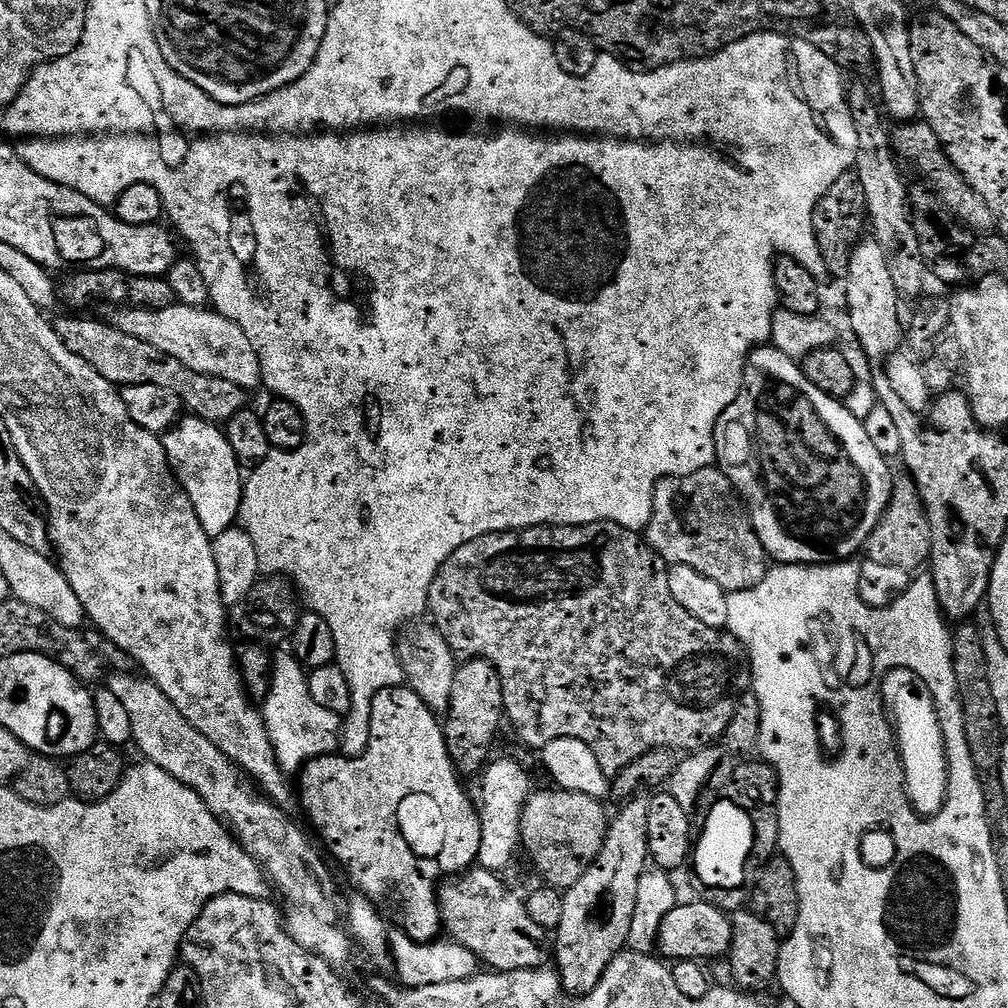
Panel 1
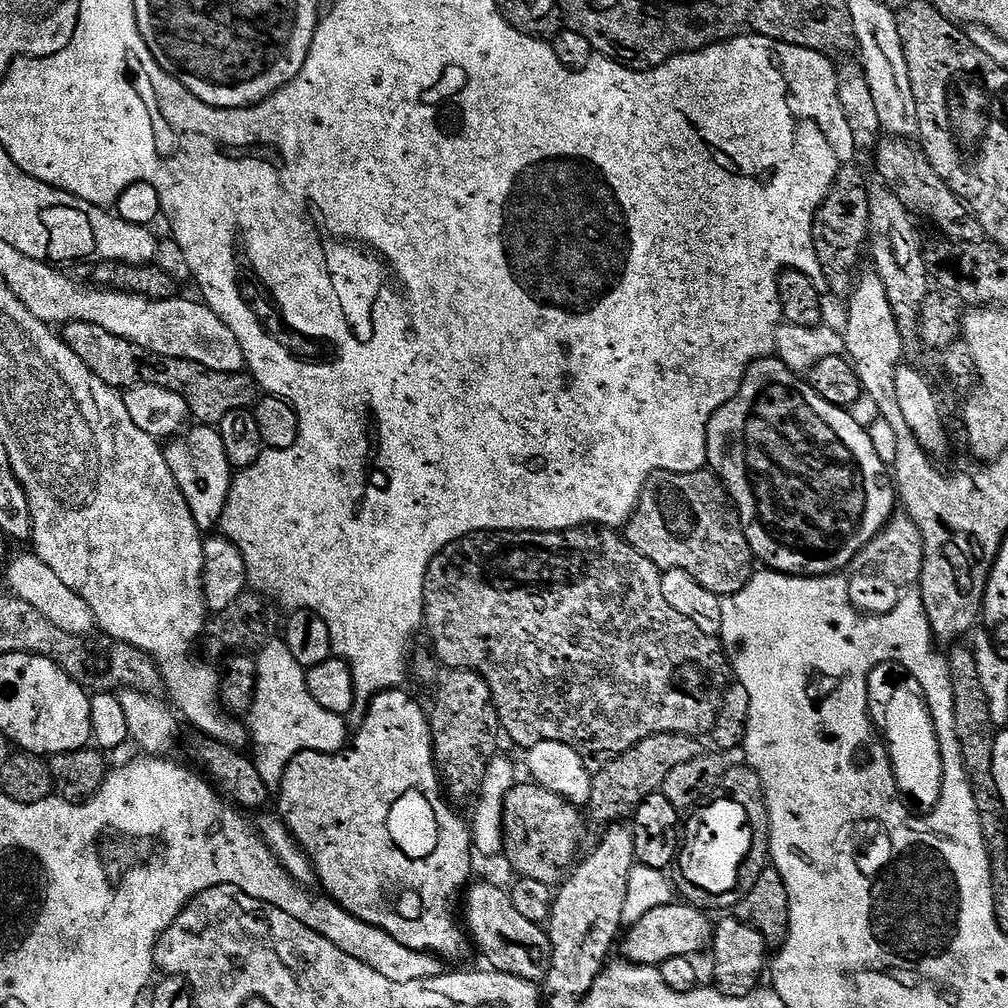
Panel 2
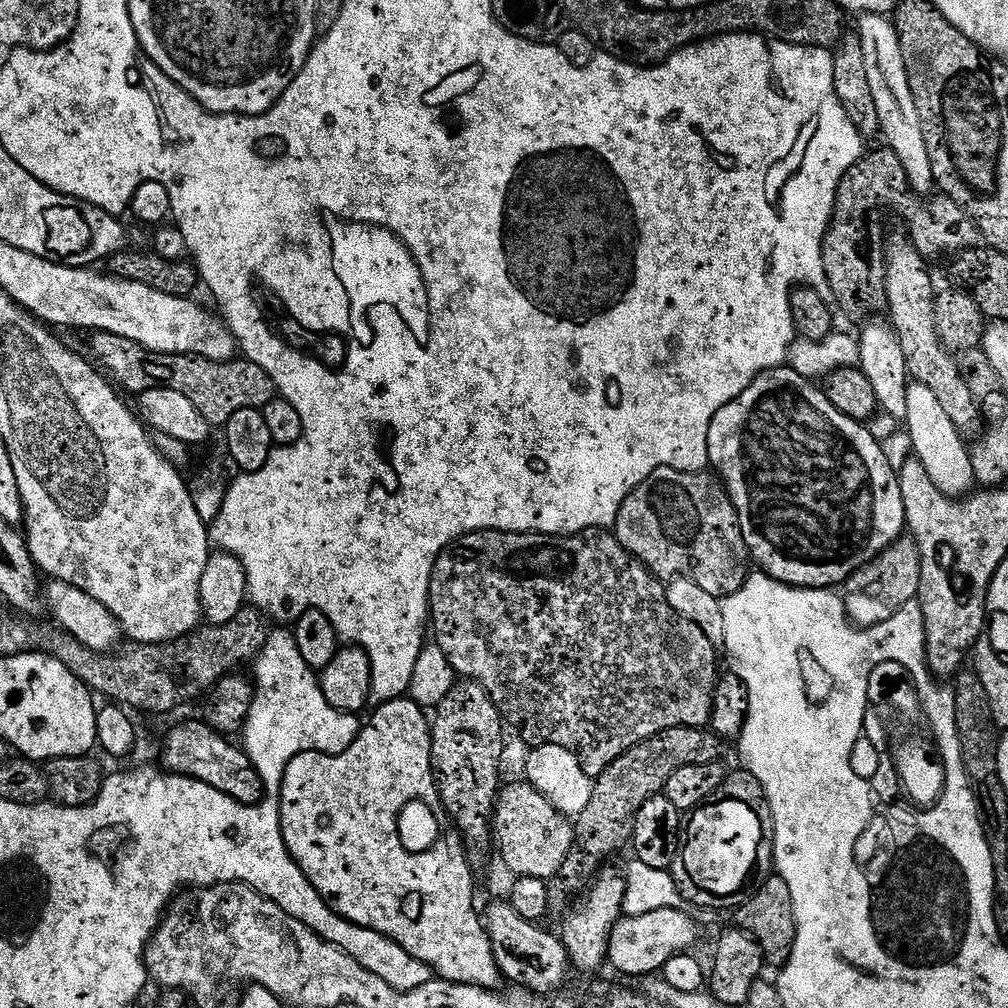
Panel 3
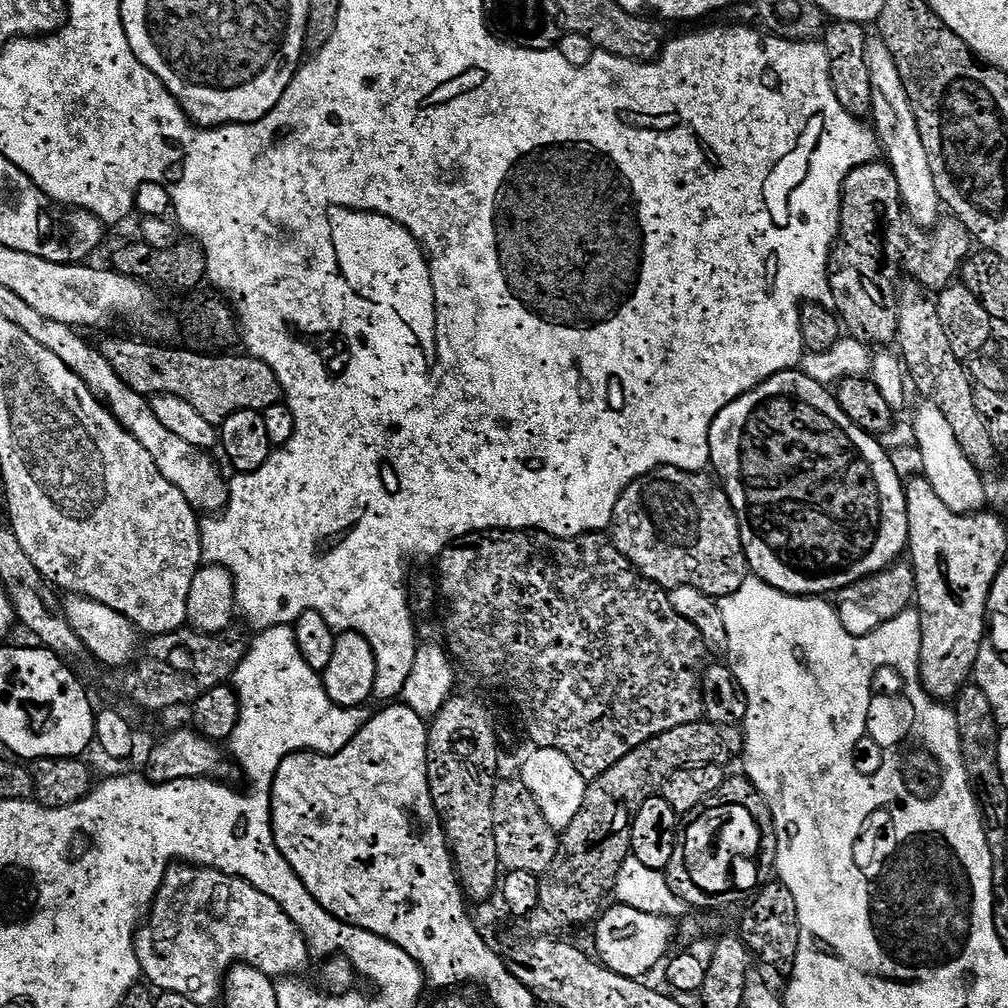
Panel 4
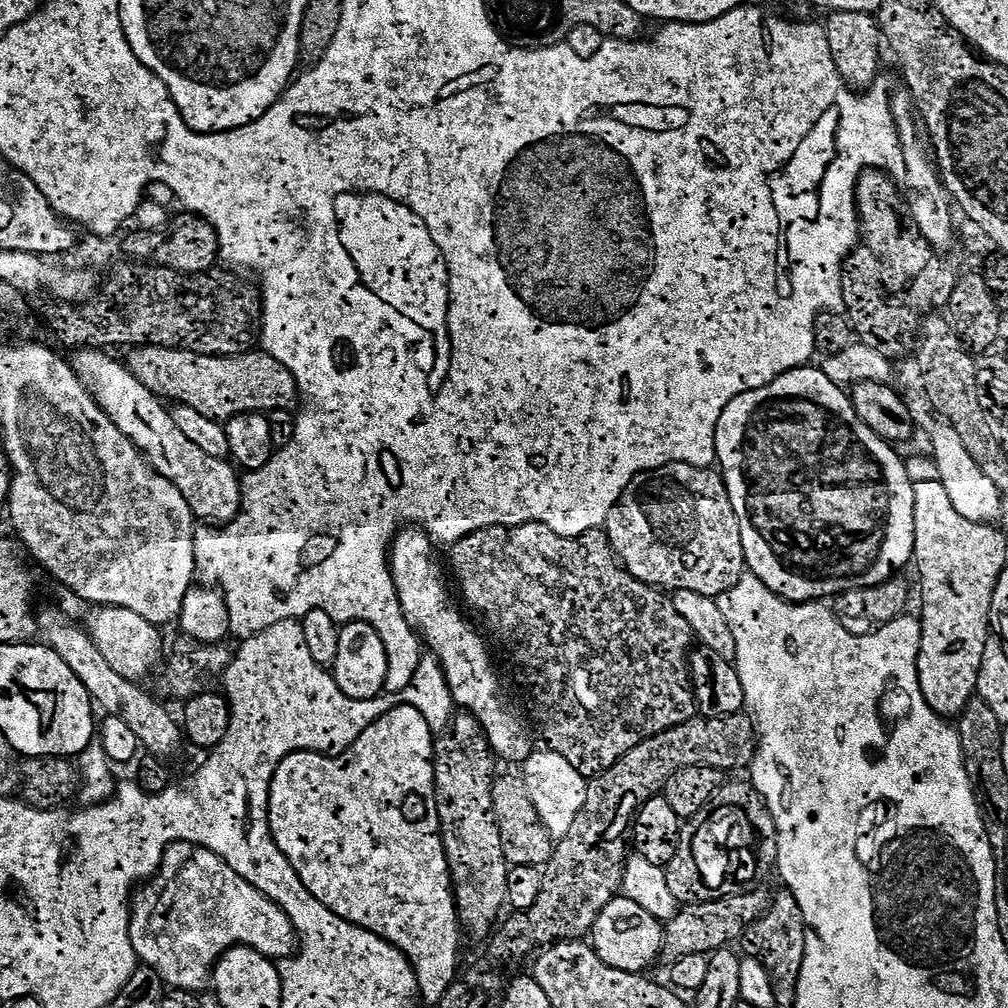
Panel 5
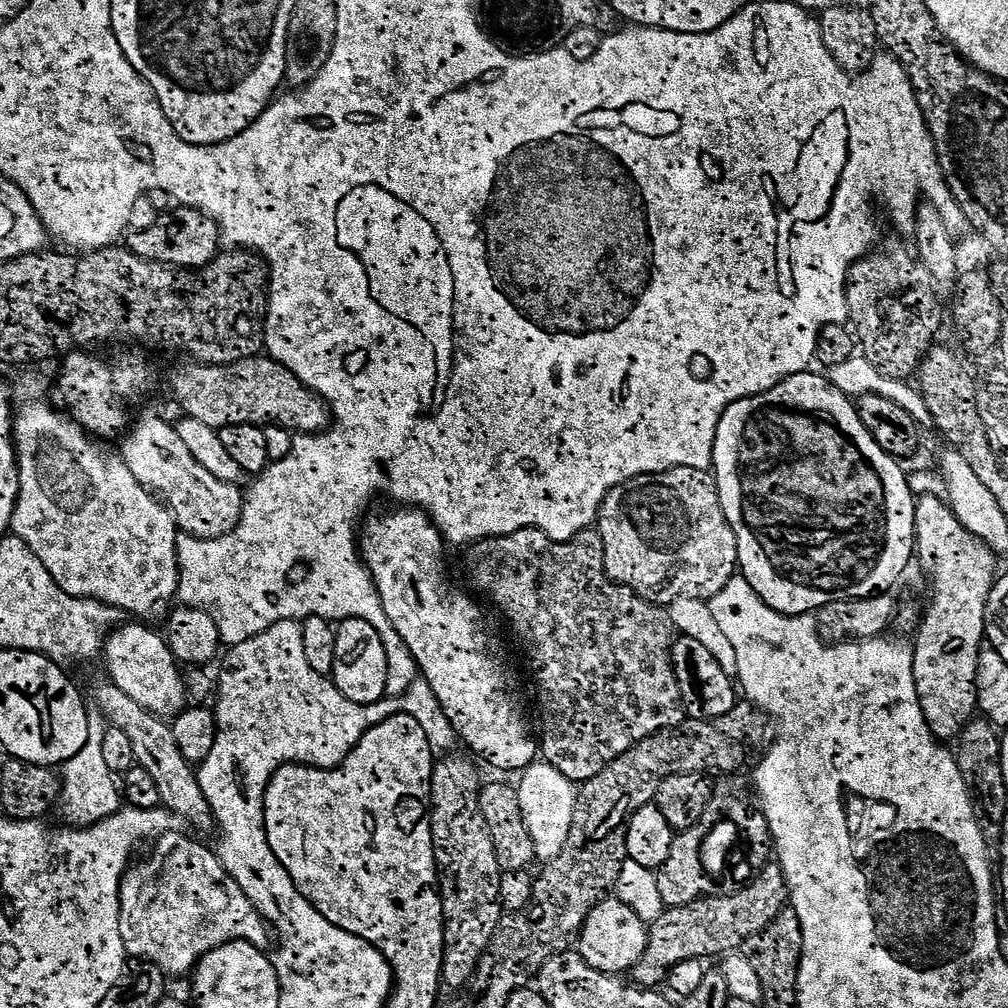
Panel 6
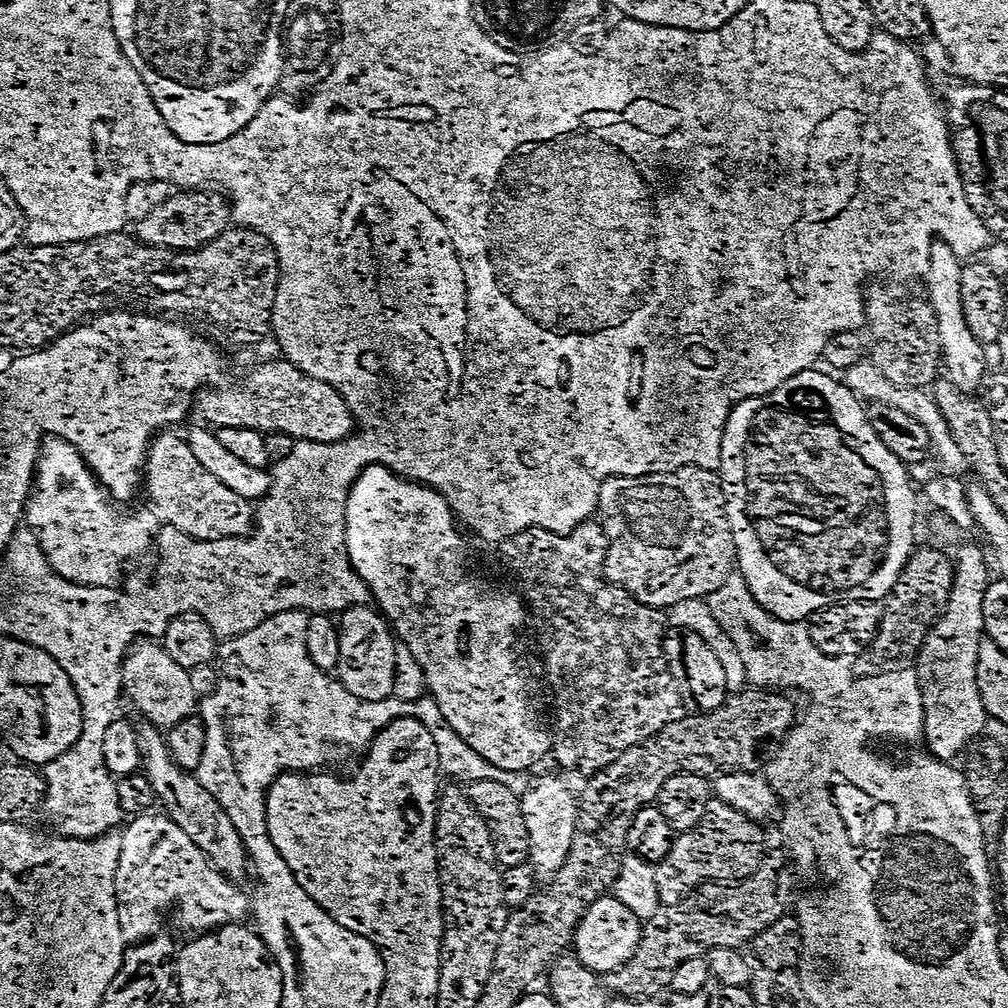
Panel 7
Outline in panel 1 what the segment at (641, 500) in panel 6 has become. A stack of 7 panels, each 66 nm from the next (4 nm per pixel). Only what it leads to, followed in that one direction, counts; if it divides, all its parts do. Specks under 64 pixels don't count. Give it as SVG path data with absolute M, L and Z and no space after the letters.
M715 466L703 468L700 472L664 477L656 485L656 503L646 535L649 540L647 543L653 553L659 554L665 561L668 559L672 564L689 564L690 567L697 568L702 575L709 576L714 583L728 588L729 593L741 592L762 582L770 567L769 554L762 546L758 534L752 529L736 489L724 477L724 473Z

